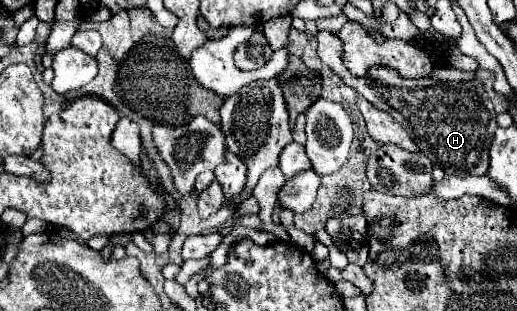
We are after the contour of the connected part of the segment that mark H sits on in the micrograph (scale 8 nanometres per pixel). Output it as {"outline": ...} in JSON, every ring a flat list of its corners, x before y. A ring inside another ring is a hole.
{"outline":[[317,33,319,59,335,71,345,85,363,95,377,109,393,115,397,123,409,131,413,141,421,147,423,155,431,159,433,165,443,167,449,175,469,177,487,175,489,171,489,143,493,141,497,129,497,113,485,91,475,91,471,85,463,83,443,83,437,79,401,79,397,71,389,67,373,67,367,79,353,77,341,63,341,41,331,33]]}

